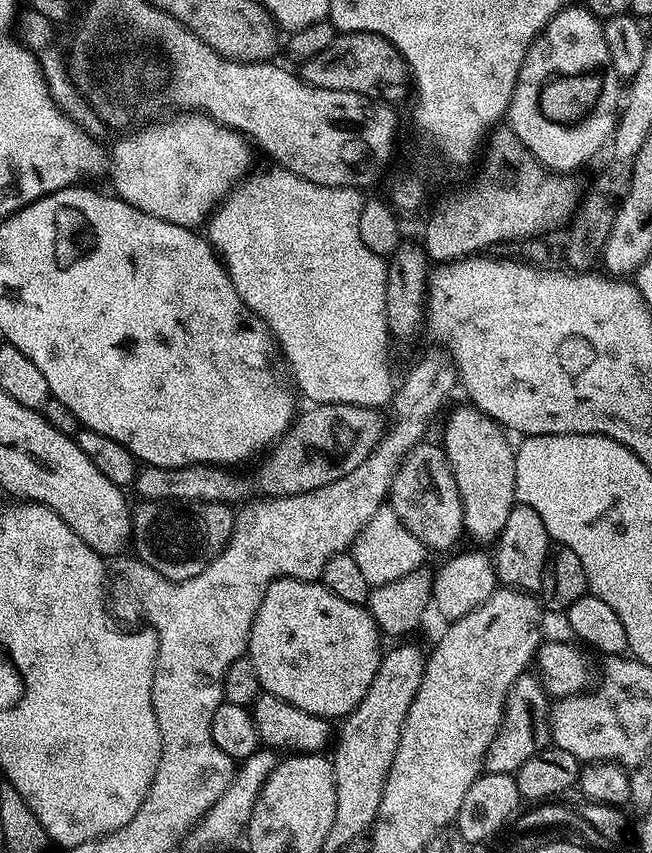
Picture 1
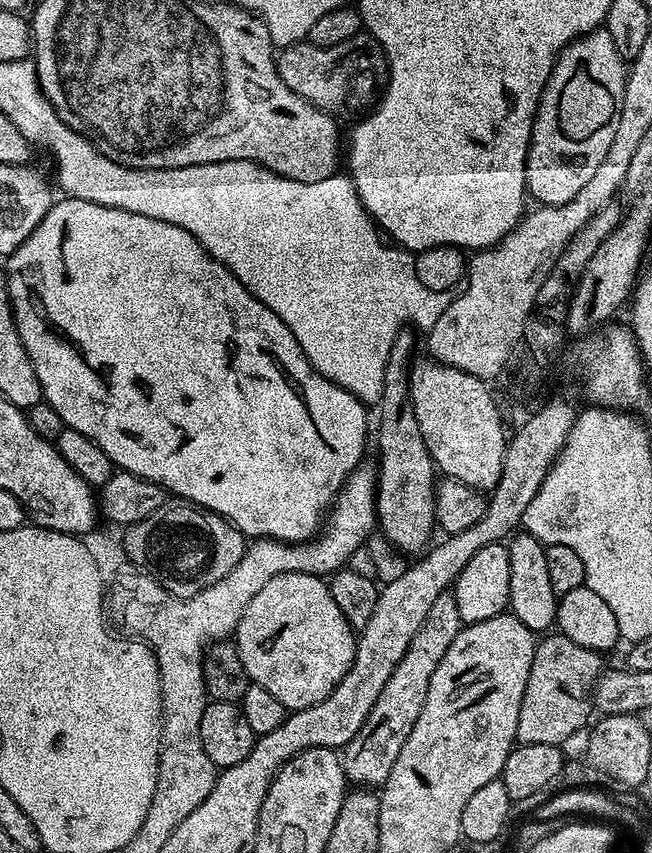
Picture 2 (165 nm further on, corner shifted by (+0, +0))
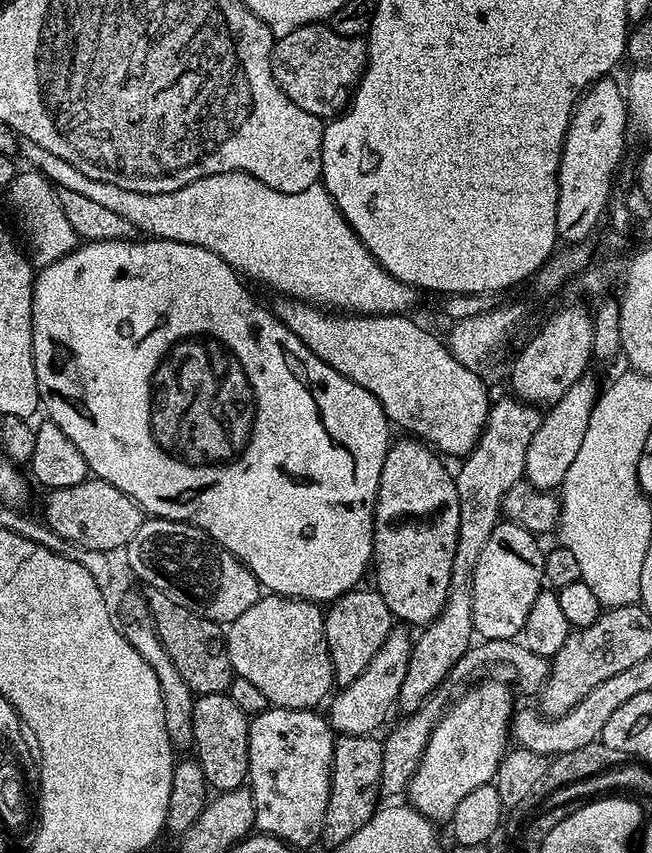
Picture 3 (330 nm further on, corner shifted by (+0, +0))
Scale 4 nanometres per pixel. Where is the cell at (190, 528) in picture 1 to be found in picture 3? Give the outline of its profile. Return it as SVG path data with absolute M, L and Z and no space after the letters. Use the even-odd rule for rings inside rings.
M148 518L142 526L138 526L138 534L130 538L126 549L128 564L132 572L148 588L157 588L166 598L174 598L178 606L186 606L194 614L198 614L207 620L213 620L221 626L231 625L237 620L254 602L258 602L262 595L262 589L256 576L244 563L230 550L222 547L217 540L207 536L201 528L183 520L161 520L159 518Z

